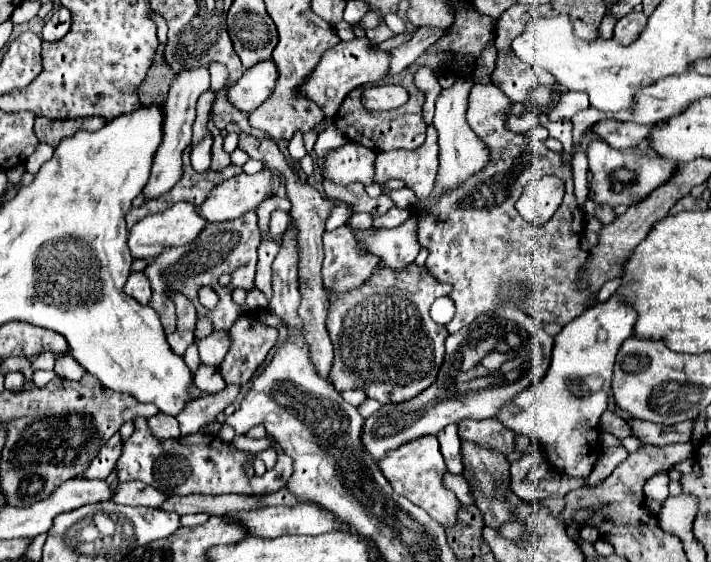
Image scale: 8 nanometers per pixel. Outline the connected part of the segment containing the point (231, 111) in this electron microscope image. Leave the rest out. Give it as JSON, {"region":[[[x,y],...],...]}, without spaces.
{"region":[[[221,90],[218,93],[218,97],[216,97],[216,101],[214,101],[214,105],[212,105],[214,125],[216,125],[220,131],[224,131],[226,125],[228,125],[230,121],[234,121],[234,123],[240,125],[242,131],[246,131],[246,133],[250,133],[250,135],[268,137],[268,133],[250,127],[250,123],[248,123],[248,113],[246,113],[246,111],[240,111],[240,109],[234,109],[232,103],[228,103],[228,97],[226,95],[227,90]]]}

